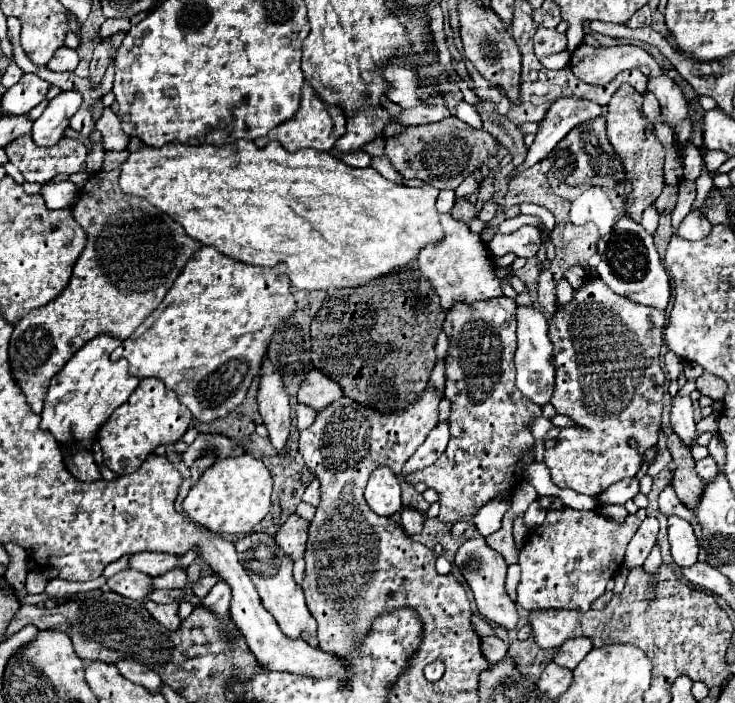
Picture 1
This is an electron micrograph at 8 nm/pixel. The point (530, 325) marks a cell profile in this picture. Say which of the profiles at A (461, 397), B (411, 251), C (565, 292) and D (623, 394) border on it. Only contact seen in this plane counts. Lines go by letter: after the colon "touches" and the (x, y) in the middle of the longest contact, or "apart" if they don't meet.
A: touches (514, 363)
B: apart
C: apart
D: touches (552, 359)

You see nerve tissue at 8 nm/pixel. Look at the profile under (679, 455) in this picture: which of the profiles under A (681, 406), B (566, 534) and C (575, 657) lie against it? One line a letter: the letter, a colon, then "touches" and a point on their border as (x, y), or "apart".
A: touches (679, 439)
B: apart
C: apart

